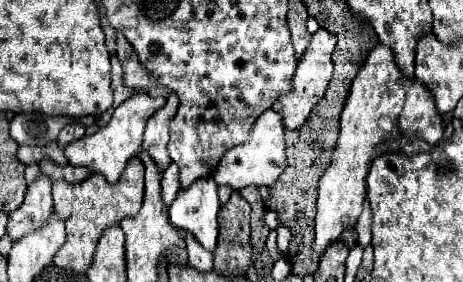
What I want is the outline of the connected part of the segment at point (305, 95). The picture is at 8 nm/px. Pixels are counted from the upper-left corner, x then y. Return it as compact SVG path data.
M319 29L319 31L311 37L309 51L305 51L305 55L303 55L303 57L299 59L299 63L297 63L297 69L295 69L295 75L293 75L293 89L291 89L291 93L289 93L289 95L281 95L281 99L277 99L277 101L273 103L273 109L281 113L283 125L285 125L287 129L299 129L299 127L307 121L311 109L313 109L313 107L319 103L319 99L325 95L325 89L327 89L329 79L331 79L331 75L333 75L331 53L333 53L333 49L335 49L335 43L337 43L337 39L335 39L333 33L329 33L329 31L325 31L325 29Z

